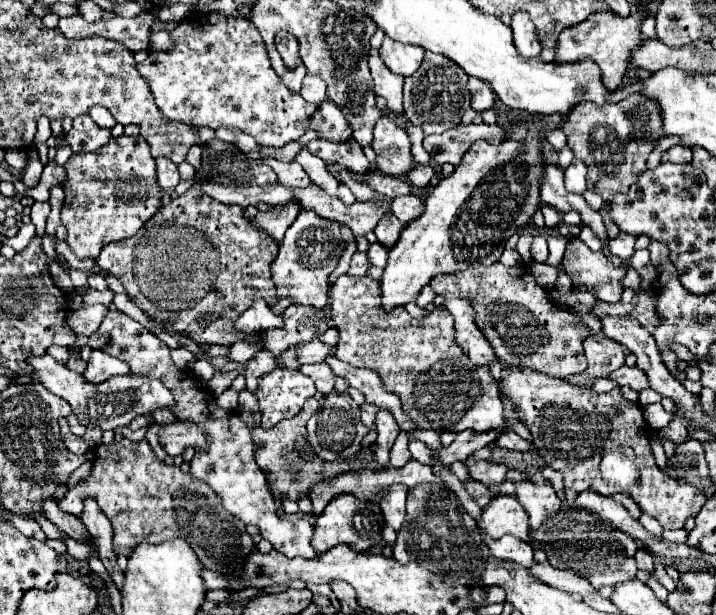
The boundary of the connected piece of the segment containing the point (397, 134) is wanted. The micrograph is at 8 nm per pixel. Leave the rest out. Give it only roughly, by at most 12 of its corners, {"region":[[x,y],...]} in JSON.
{"region":[[388,117],[376,121],[376,167],[400,177],[416,165],[408,135]]}

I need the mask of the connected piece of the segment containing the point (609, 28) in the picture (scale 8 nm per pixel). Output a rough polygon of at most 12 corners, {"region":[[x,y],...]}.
{"region":[[642,5],[632,17],[600,11],[566,29],[556,63],[588,57],[602,83],[618,89],[628,53],[642,41],[648,17]]}

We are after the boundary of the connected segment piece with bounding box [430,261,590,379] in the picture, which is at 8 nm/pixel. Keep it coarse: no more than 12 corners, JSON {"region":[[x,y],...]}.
{"region":[[526,267],[436,275],[504,365],[586,371],[590,335]]}

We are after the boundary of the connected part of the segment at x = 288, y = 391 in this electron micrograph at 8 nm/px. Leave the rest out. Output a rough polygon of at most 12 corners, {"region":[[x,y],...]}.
{"region":[[278,369],[258,379],[262,427],[300,413],[310,377]]}

